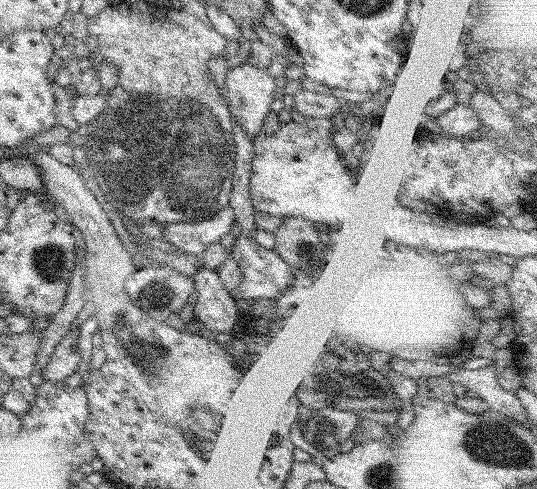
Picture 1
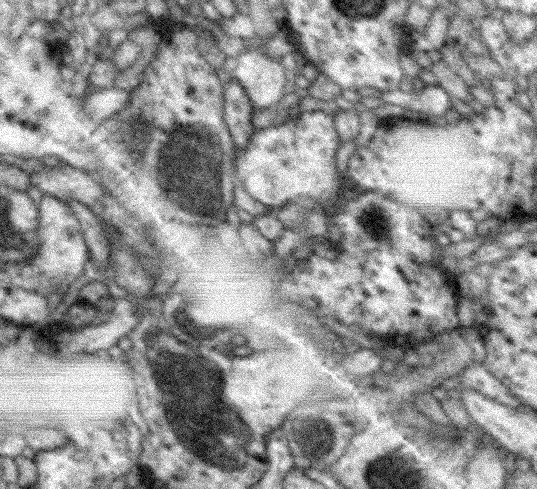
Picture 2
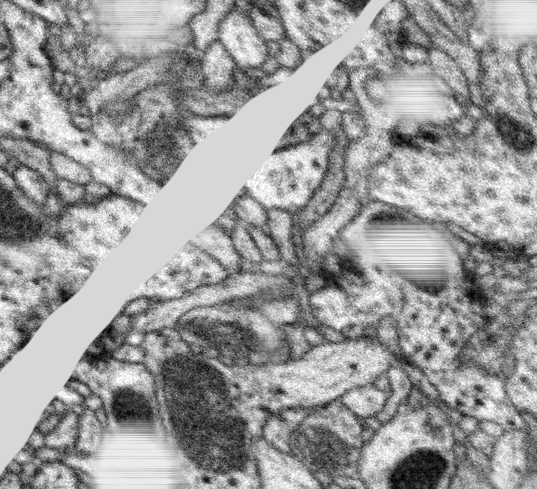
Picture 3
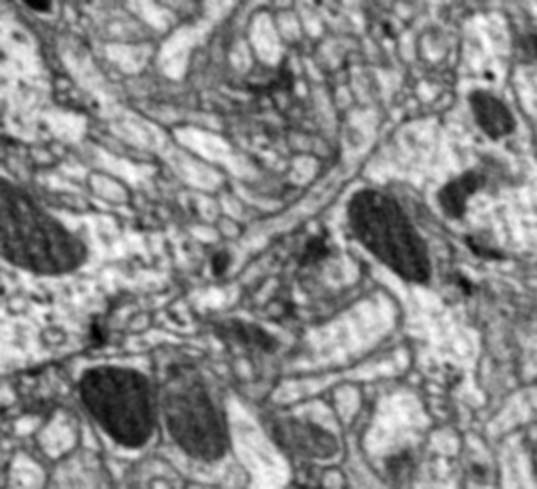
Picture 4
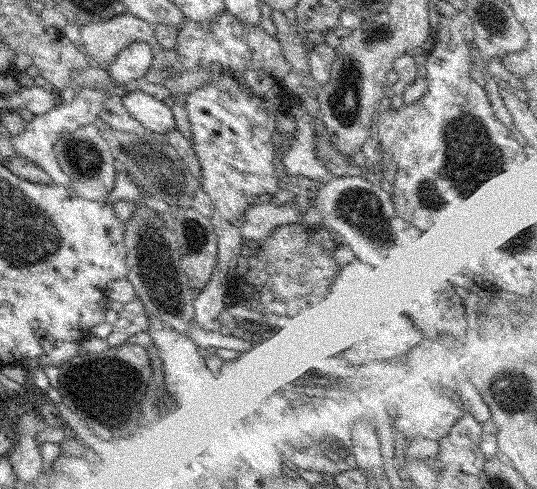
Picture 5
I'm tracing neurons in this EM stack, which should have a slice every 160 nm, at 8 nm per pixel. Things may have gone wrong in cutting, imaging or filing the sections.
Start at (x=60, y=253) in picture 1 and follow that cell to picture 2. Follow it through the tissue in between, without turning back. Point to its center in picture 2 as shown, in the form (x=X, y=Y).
(x=60, y=255)

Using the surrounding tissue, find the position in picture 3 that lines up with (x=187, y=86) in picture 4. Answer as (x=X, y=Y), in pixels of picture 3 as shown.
(x=163, y=66)

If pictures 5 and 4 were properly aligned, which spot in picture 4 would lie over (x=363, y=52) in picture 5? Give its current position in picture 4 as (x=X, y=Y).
(x=381, y=64)

